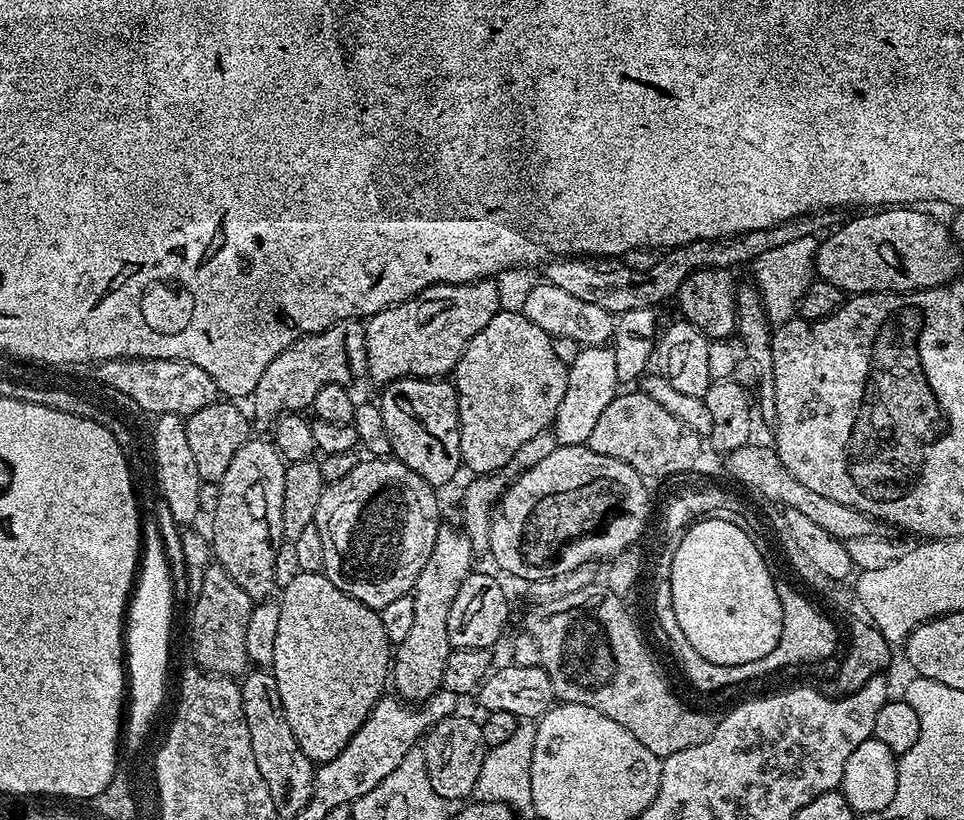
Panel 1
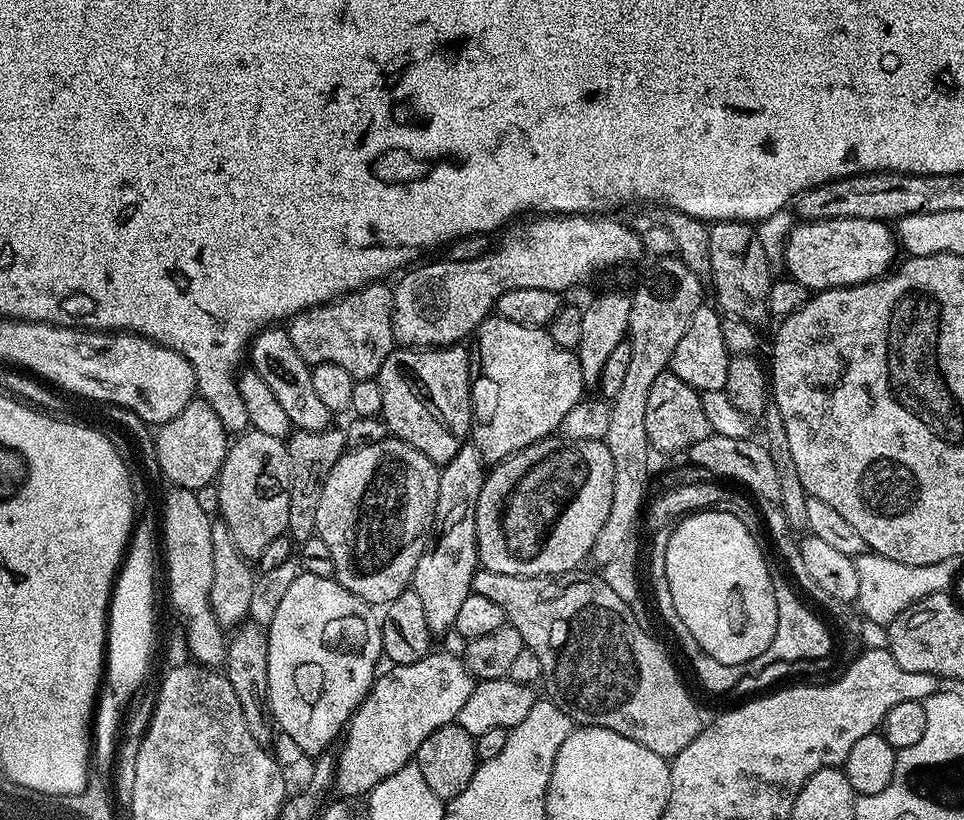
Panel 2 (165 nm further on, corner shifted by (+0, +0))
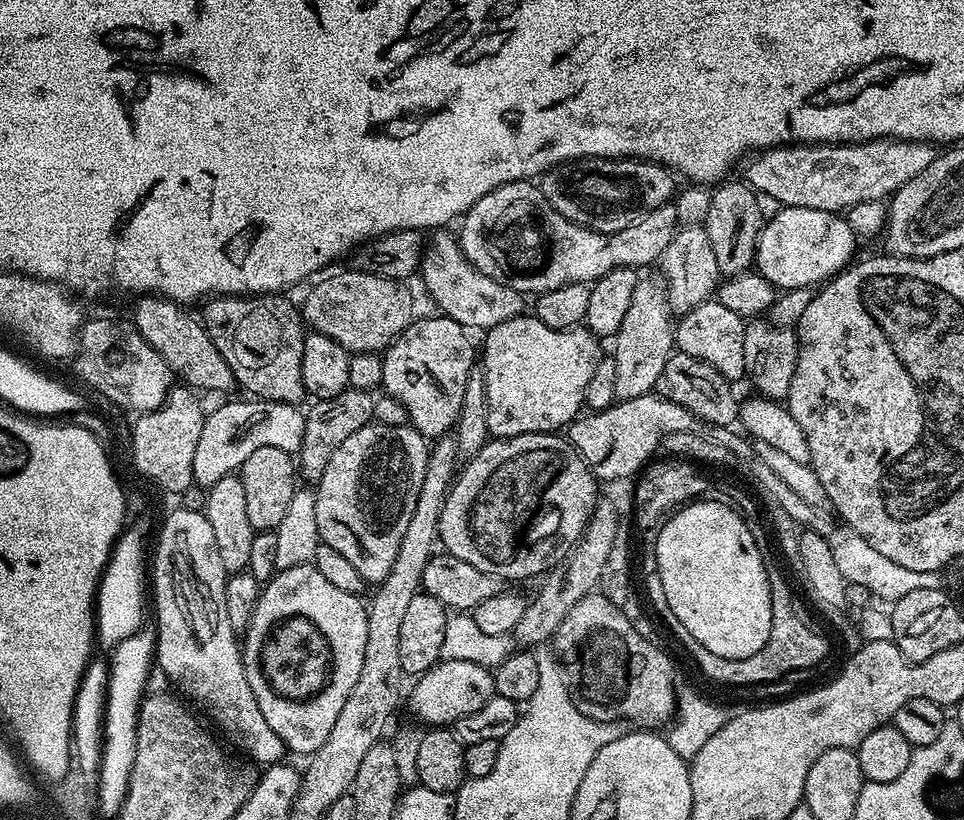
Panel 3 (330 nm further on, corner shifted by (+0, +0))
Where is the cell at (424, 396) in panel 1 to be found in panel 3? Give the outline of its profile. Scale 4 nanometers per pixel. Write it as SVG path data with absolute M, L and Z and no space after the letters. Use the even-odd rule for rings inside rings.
M435 315L413 319L382 356L383 391L406 406L408 424L425 438L447 436L455 429L462 394L466 394L466 378L478 362L478 348L468 337L469 329L449 316Z

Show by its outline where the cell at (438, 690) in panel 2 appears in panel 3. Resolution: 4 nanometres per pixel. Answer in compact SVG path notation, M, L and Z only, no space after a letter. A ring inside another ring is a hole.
M441 660L429 672L423 672L413 684L416 685L412 688L412 712L421 720L421 725L428 724L424 726L455 725L458 718L482 710L482 706L496 695L492 672L478 662Z

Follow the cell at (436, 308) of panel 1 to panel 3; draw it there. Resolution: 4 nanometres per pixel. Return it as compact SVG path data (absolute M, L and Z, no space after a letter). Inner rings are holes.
M531 179L515 180L490 190L490 194L478 198L478 202L468 208L462 217L464 225L458 231L458 239L465 258L482 274L517 288L519 292L539 294L546 290L558 290L558 286L570 282L591 285L615 268L644 270L647 264L655 265L678 231L676 206L669 202L661 208L645 211L641 216L644 216L641 220L633 219L617 232L592 232L558 214L558 210L546 202L539 183Z

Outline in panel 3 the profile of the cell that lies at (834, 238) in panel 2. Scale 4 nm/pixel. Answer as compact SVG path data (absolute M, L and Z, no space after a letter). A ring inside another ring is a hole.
M781 207L778 214L767 217L764 227L760 229L754 268L762 278L766 278L778 290L812 288L823 285L837 272L844 271L849 264L853 263L852 251L855 250L856 244L858 244L858 238L850 230L848 221L843 215L826 210Z

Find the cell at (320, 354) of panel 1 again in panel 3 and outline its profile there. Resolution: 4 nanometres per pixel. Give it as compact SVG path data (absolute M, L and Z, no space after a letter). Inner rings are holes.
M347 270L348 272L336 272L333 276L328 276L325 280L317 279L312 289L308 292L308 297L302 302L303 323L309 329L318 334L326 334L326 338L334 338L334 342L338 342L338 346L342 346L349 354L355 353L383 353L398 338L398 334L402 334L402 330L406 330L406 326L412 323L414 313L412 313L412 296L404 289L405 285L399 280L391 280L390 278L382 278L378 274L366 274L355 270Z

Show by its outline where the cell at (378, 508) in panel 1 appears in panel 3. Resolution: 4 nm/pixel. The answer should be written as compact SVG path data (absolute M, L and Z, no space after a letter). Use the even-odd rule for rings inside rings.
M373 422L362 426L362 430L354 430L354 434L334 450L322 478L315 485L318 534L322 543L341 552L369 585L375 586L384 580L386 574L390 574L390 566L394 566L394 558L398 558L398 546L402 546L406 526L418 503L418 490L422 490L428 450L425 437L408 424L382 426Z

